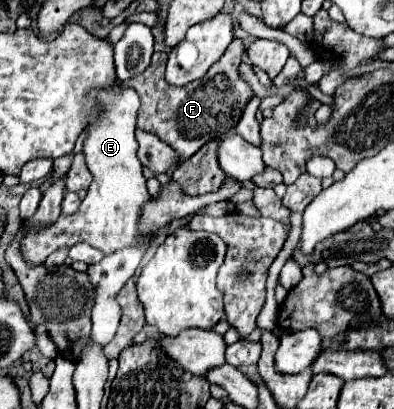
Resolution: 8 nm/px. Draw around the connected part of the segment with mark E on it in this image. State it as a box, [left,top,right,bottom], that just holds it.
[20,81,150,265]

